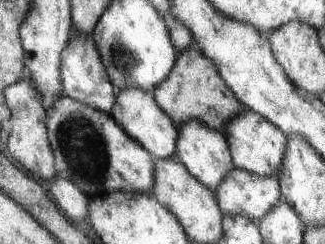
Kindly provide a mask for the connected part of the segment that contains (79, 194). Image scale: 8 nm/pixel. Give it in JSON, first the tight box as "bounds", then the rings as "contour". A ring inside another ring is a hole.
{"bounds":[49,175,90,221],"contour":[[[57,175],[49,187],[53,197],[57,200],[57,205],[61,206],[66,216],[71,217],[73,221],[87,219],[90,199],[83,190],[80,190],[80,187],[61,175]]]}

